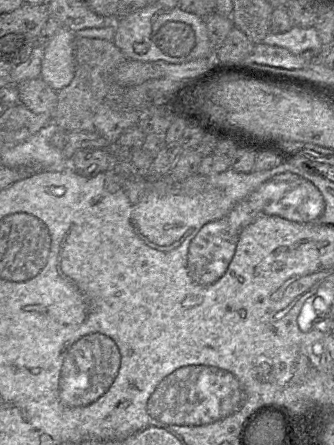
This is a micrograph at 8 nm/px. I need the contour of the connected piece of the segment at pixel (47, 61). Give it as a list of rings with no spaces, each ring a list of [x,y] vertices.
[[[63,26],[46,46],[39,78],[56,92],[73,80],[75,38],[75,33]]]

